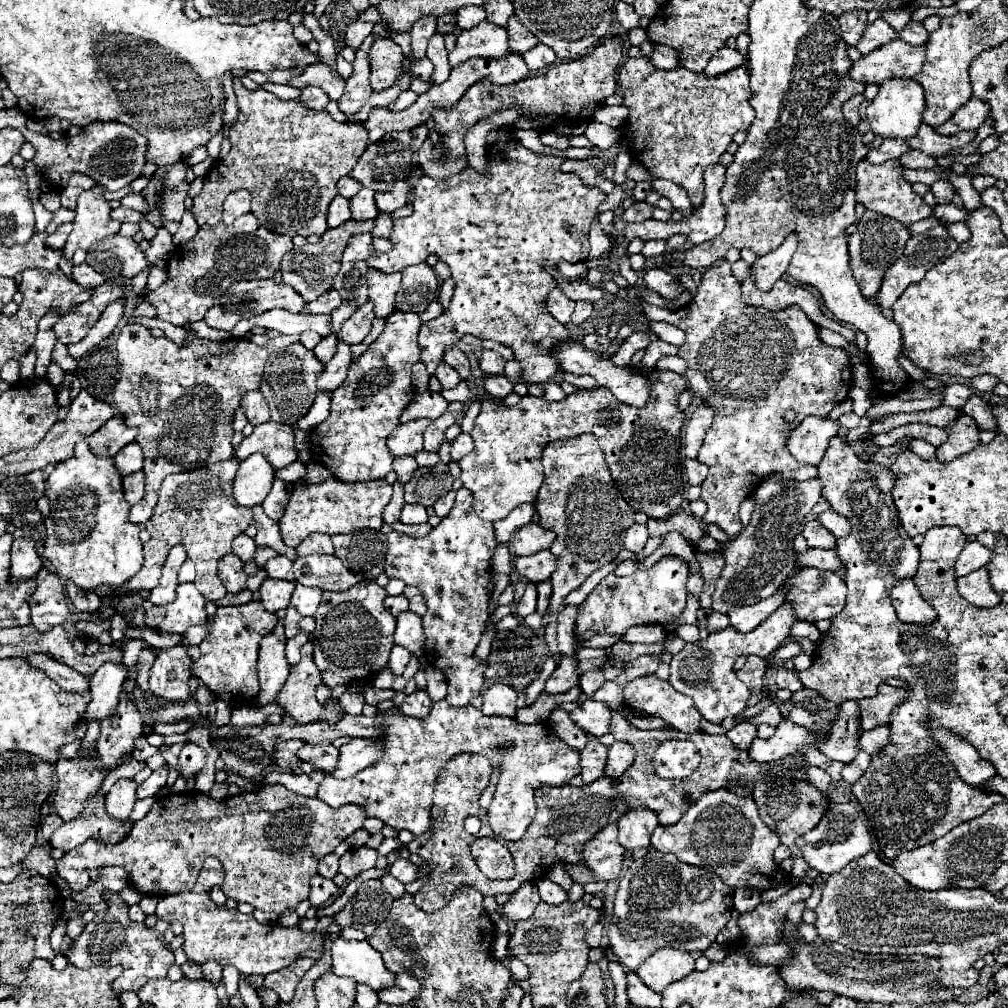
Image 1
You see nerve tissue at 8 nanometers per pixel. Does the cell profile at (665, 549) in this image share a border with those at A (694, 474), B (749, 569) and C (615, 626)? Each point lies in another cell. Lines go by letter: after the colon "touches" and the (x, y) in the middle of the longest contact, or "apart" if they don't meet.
A: apart
B: apart
C: touches (669, 555)

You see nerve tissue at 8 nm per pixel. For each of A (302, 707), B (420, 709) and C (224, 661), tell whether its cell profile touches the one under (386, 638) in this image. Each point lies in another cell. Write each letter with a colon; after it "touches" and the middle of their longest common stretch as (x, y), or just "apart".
A: touches (314, 661)
B: apart
C: apart

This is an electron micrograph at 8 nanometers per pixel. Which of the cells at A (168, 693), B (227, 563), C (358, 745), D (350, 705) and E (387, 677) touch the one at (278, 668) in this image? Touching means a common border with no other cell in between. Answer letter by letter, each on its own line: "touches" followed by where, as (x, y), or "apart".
A: apart
B: apart
C: apart
D: apart
E: apart

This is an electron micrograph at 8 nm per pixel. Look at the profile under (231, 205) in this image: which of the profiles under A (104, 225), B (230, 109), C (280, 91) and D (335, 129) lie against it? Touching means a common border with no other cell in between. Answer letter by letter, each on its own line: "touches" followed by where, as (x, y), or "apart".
A: apart
B: apart
C: apart
D: touches (234, 190)

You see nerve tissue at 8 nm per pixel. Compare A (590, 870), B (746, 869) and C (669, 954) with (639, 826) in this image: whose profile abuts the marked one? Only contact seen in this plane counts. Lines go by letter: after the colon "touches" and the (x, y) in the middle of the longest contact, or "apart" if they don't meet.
A: touches (617, 838)
B: touches (652, 834)
C: apart

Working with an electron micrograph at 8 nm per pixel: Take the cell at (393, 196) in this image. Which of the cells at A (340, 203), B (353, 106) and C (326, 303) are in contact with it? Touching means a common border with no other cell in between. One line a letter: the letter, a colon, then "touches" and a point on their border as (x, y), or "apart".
A: apart
B: apart
C: apart

